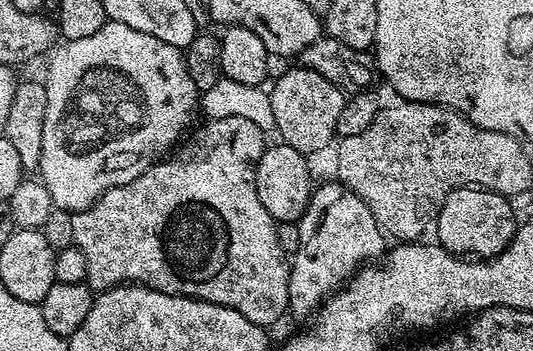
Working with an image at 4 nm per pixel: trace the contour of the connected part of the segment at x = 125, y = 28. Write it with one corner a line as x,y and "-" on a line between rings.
106,21
103,29
99,29
99,33
91,33
91,37
79,37
62,42
48,56
48,59
49,72
43,76
47,89
47,117
43,117
43,157
39,168
39,178
47,185
47,193
51,193
54,208
62,211
72,213
87,209
103,193
119,185
127,185
135,181
135,177
139,177
148,167
152,167
174,146
172,143
177,138
178,140
182,138
181,130
188,125
189,118
193,115
193,106
196,108
199,103
199,92
195,81
191,81
191,73
187,73
182,48
167,45
167,41
159,41
159,37
151,37
151,33
139,33
139,29
131,29
131,25

